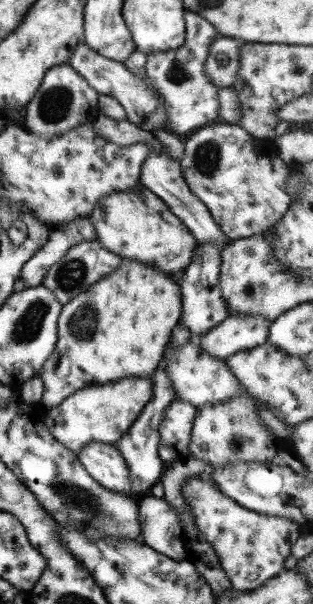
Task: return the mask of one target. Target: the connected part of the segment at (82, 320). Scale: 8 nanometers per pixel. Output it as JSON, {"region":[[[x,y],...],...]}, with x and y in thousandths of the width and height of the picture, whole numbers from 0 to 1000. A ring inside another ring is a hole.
{"region":[[[390,430],[377,447],[198,508],[179,579],[224,596],[224,632],[249,646],[403,624],[482,623],[521,596],[578,520],[578,474],[553,454],[441,430]]]}

